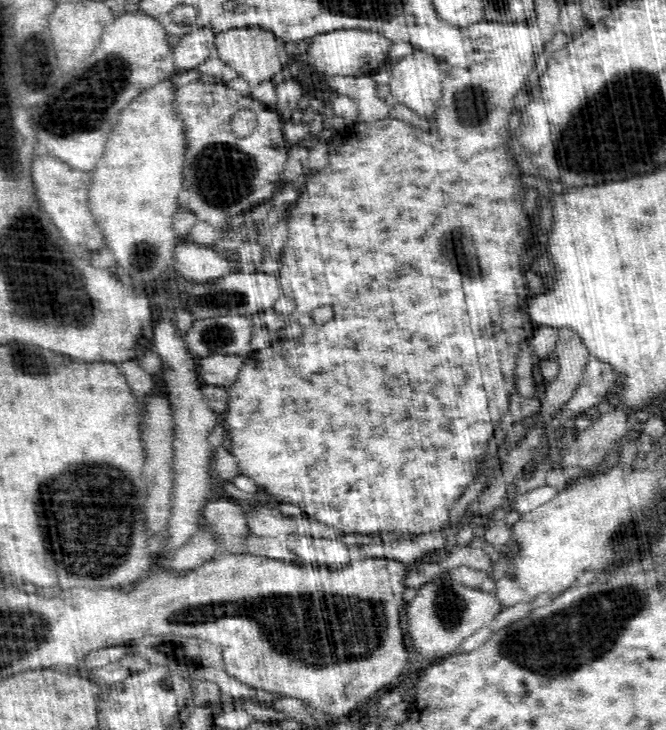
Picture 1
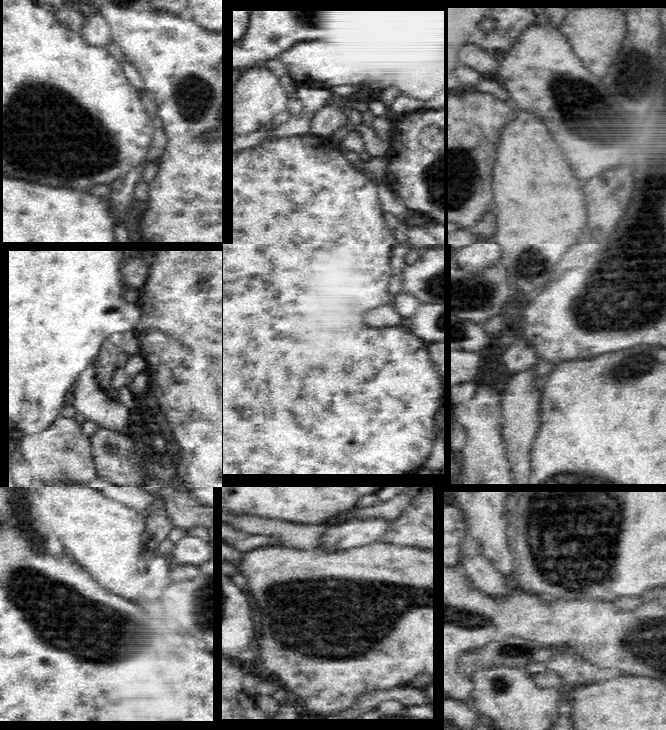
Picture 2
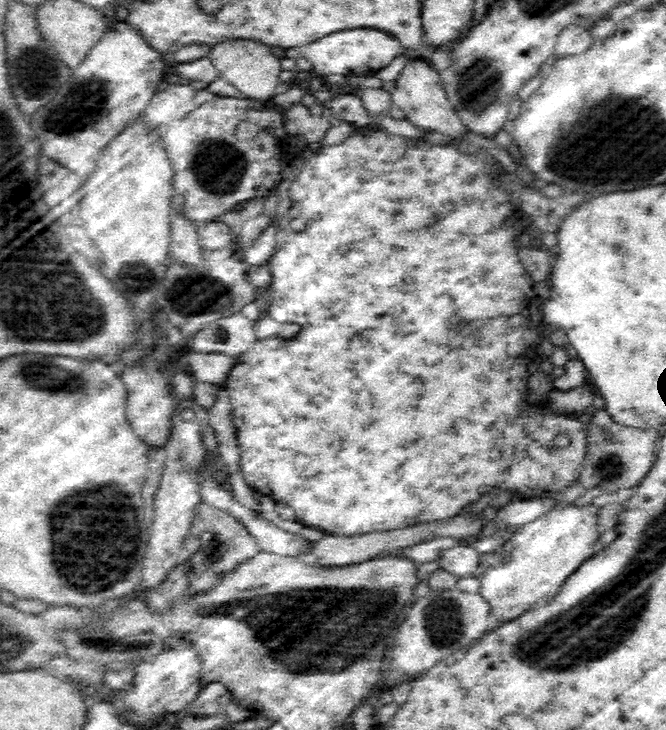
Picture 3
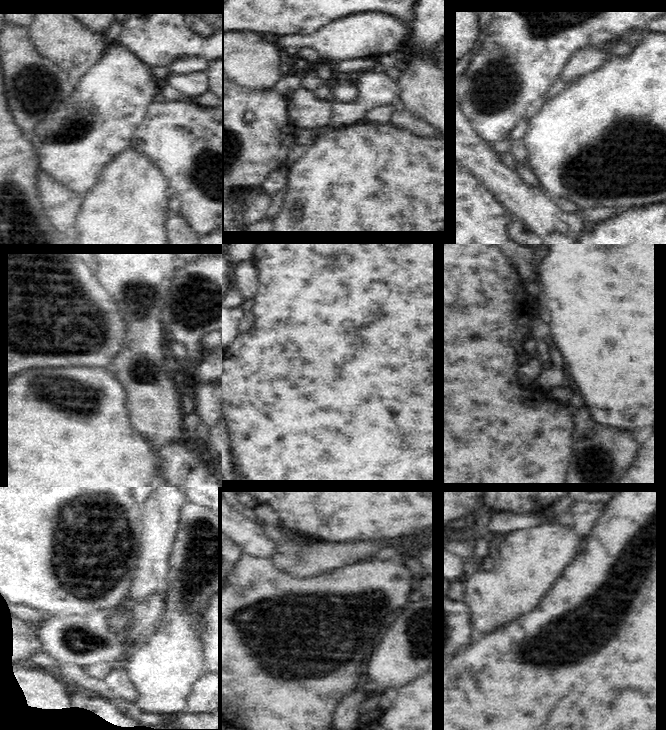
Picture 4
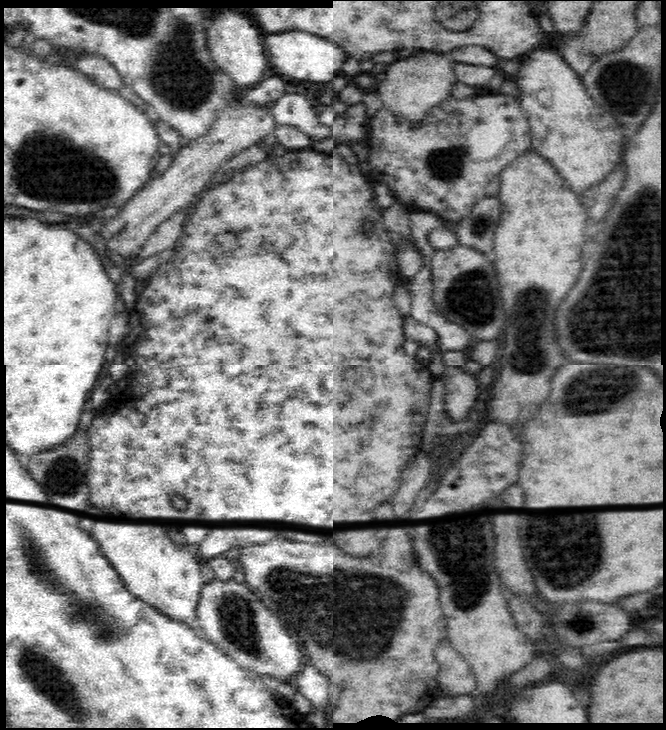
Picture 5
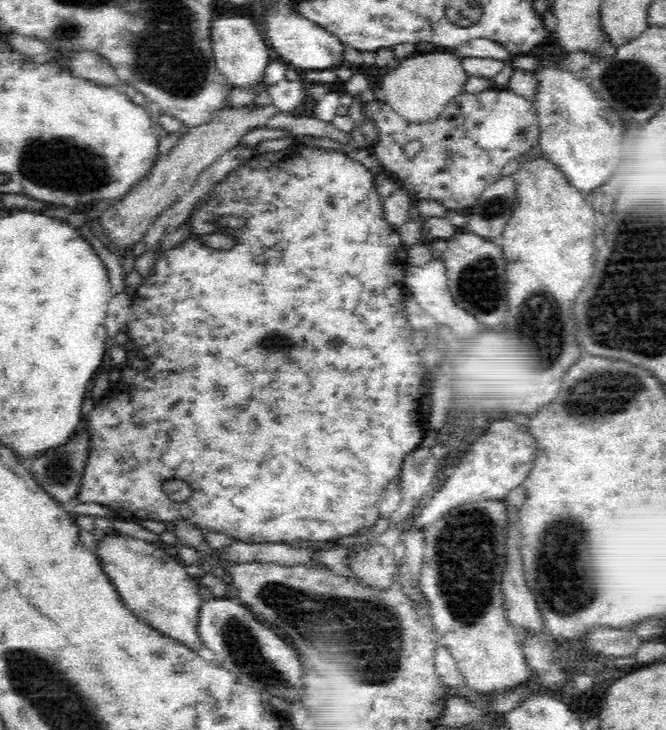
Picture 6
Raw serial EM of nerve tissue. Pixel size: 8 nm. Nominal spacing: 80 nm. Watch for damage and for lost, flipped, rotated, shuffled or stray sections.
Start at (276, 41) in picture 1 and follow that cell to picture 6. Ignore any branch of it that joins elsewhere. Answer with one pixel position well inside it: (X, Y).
(421, 87)

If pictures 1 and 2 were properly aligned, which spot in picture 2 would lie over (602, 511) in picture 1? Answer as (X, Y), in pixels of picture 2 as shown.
(54, 502)

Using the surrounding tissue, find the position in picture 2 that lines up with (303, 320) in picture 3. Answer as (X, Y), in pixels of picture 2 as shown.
(363, 307)

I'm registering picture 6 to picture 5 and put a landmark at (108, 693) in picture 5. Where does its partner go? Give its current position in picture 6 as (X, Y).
(103, 705)

